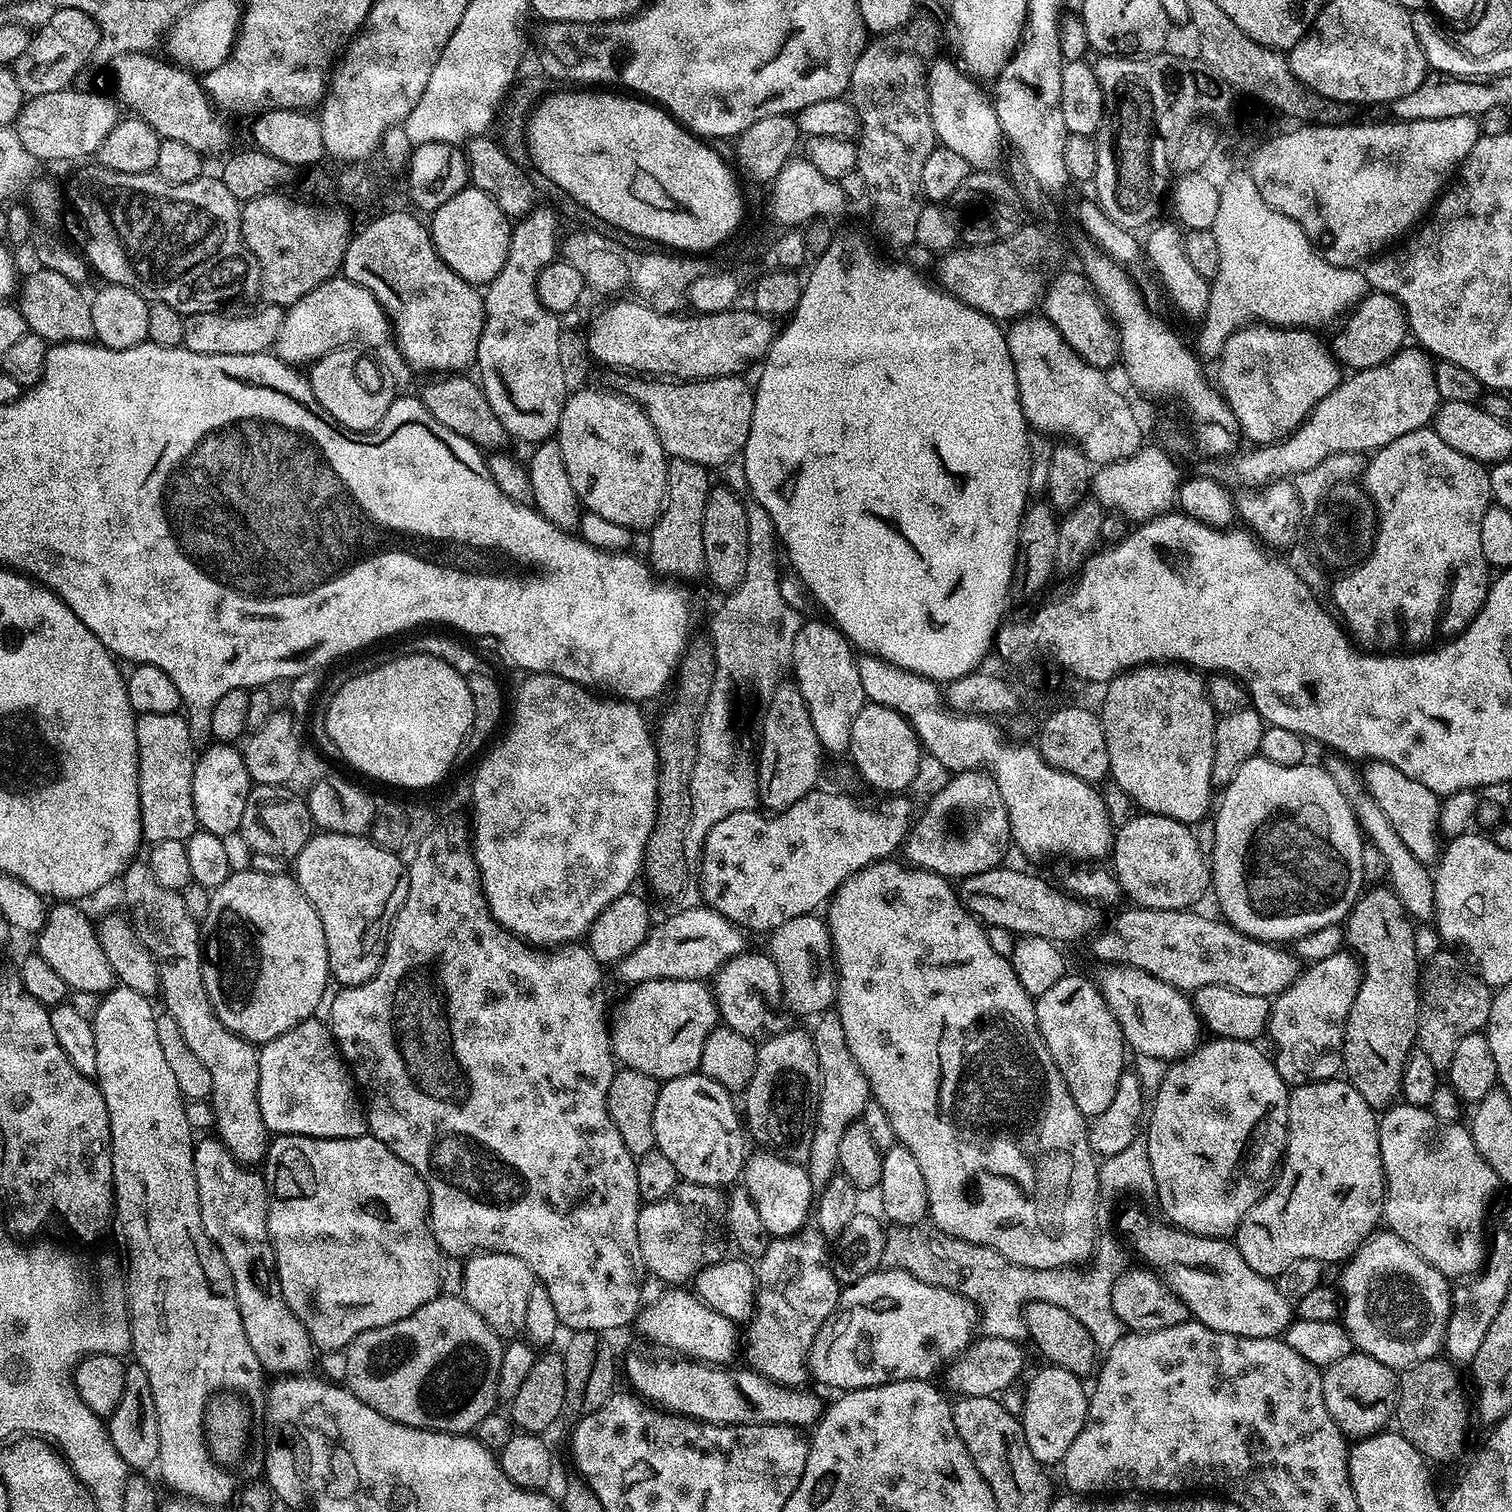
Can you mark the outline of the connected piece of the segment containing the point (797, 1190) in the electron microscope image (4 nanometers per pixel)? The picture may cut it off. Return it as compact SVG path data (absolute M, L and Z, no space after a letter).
M760 1150L757 1153L757 1156L747 1157L742 1173L743 1187L747 1188L754 1206L758 1206L758 1215L762 1217L762 1223L766 1225L769 1237L794 1236L809 1223L814 1212L814 1189L808 1177L807 1167L783 1160L782 1157L766 1150Z

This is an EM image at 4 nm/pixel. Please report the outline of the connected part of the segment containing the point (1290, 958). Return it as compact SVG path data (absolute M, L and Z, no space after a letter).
M1128 906L1125 912L1113 918L1112 924L1101 927L1091 937L1092 952L1098 959L1105 960L1105 965L1144 970L1185 994L1213 984L1242 994L1275 998L1296 981L1298 960L1289 949L1289 953L1284 949L1287 947L1255 940L1231 924L1215 919L1199 916L1196 910Z

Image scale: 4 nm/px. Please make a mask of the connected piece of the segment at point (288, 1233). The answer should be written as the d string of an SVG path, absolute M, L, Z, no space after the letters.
M280 1134L268 1145L268 1155L262 1161L262 1175L264 1183L268 1186L268 1233L276 1255L278 1282L282 1286L282 1294L290 1310L294 1310L294 1314L306 1326L313 1345L320 1352L339 1352L347 1349L348 1343L358 1338L358 1334L366 1330L374 1330L378 1326L390 1326L390 1322L398 1322L414 1314L418 1306L426 1306L426 1302L441 1295L442 1253L436 1244L436 1239L432 1236L428 1184L381 1140L375 1140L370 1134L345 1140Z

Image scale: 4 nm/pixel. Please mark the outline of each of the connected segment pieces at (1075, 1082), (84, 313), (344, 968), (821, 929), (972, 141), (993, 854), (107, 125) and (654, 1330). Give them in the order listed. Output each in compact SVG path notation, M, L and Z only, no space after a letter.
M1064 975L1058 982L1054 982L1054 986L1050 986L1050 990L1046 990L1046 994L1035 997L1036 1017L1042 1038L1050 1050L1050 1058L1054 1058L1062 1074L1070 1090L1070 1098L1074 1098L1074 1106L1082 1110L1085 1118L1091 1118L1102 1114L1102 1110L1110 1106L1114 1098L1114 1090L1118 1090L1118 1078L1126 1070L1124 1064L1126 1041L1120 1023L1112 1013L1103 991L1097 985L1095 988L1086 977L1072 975Z
M41 267L39 270L36 270L36 273L33 274L32 277L29 278L28 281L23 281L22 284L22 296L24 292L24 301L20 302L18 304L18 307L20 309L20 313L24 316L24 322L27 328L27 331L31 333L31 335L34 336L41 336L43 340L48 341L49 345L54 345L58 343L62 344L83 344L85 342L91 341L94 337L94 318L90 318L90 300L89 297L86 295L83 296L81 285L75 284L72 281L68 281L66 278L62 276L62 274L54 273L50 269L46 269Z
M322 831L308 839L294 864L294 879L318 910L326 934L331 979L340 986L365 984L382 962L392 919L406 898L408 865L395 851L376 845L367 835Z
M809 914L782 922L767 939L772 960L778 966L778 974L784 986L784 1003L789 1013L815 1018L829 1011L836 1004L838 971L834 963L834 947L828 925L819 915Z
M936 58L926 69L928 109L934 122L937 141L966 158L974 170L988 170L1000 156L1002 133L995 103L979 88L977 81L955 59Z
M983 770L955 773L942 790L930 800L926 812L915 821L902 849L902 856L911 867L938 873L948 880L961 880L976 873L999 867L1006 859L1007 850L1012 845L1008 811L997 783Z
M65 90L31 97L20 112L14 125L16 133L18 138L22 138L22 146L26 146L38 162L95 157L109 134L116 129L118 104L115 99L107 100L96 92L76 91Z
M680 1288L664 1290L652 1305L639 1313L638 1325L656 1342L664 1342L674 1348L681 1357L699 1360L705 1364L724 1366L732 1355L738 1352L737 1325L730 1318L710 1310L695 1293Z

